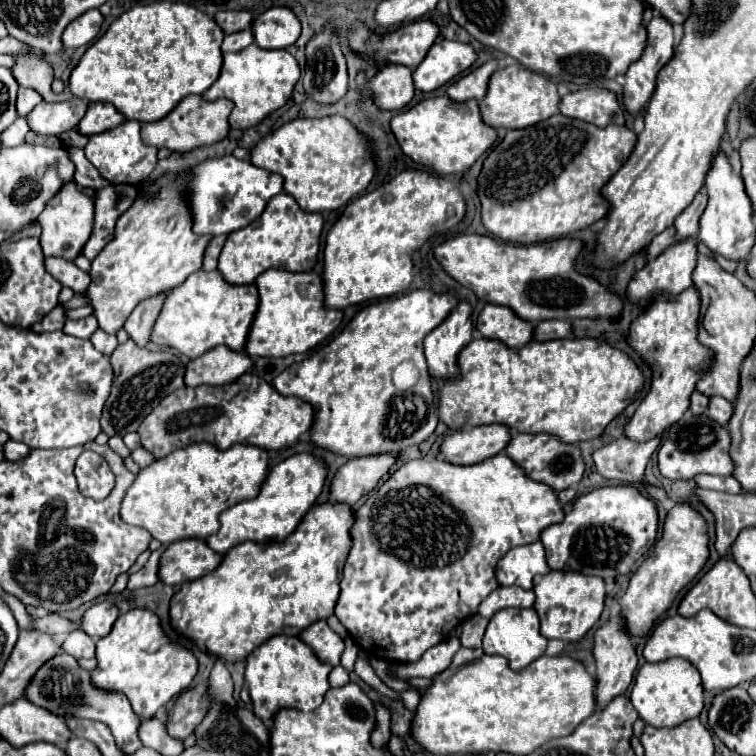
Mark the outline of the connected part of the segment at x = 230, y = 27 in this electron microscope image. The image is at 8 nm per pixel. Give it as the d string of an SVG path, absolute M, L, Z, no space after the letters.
M224 10L224 12L216 12L214 20L224 30L224 34L234 34L250 28L254 18L250 12L244 12L244 10Z

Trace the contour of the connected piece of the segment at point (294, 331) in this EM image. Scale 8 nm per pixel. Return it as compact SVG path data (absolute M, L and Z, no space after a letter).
M274 268L262 272L254 284L258 288L260 302L244 348L250 358L284 358L290 354L304 354L326 340L342 322L340 310L324 308L322 280L314 272L294 274Z

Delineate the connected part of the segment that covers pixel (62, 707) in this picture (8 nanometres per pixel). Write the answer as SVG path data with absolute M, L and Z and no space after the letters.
M68 654L54 656L36 672L34 680L30 682L30 686L26 690L26 698L30 702L38 704L40 708L46 708L58 716L72 714L72 716L82 716L82 718L92 718L92 720L104 722L112 730L118 750L122 750L124 754L134 754L138 748L142 748L142 742L138 740L140 720L138 720L138 716L134 716L130 702L124 696L118 696L112 692L98 692L98 688L94 688L90 684L90 672L80 668L76 658L72 658Z

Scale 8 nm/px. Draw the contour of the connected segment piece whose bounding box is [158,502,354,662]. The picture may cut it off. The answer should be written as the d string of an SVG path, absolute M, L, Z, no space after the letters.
M326 502L320 506L312 506L300 520L298 528L284 542L242 542L230 548L230 552L226 552L224 556L206 548L206 542L200 540L180 540L170 544L162 552L158 564L158 576L164 584L182 584L170 602L170 626L184 638L194 640L196 646L204 648L210 656L216 656L224 662L240 662L246 660L246 656L270 636L298 636L310 624L332 616L340 592L338 576L342 570L342 560L346 560L346 548L350 548L350 520L354 518L348 506Z

